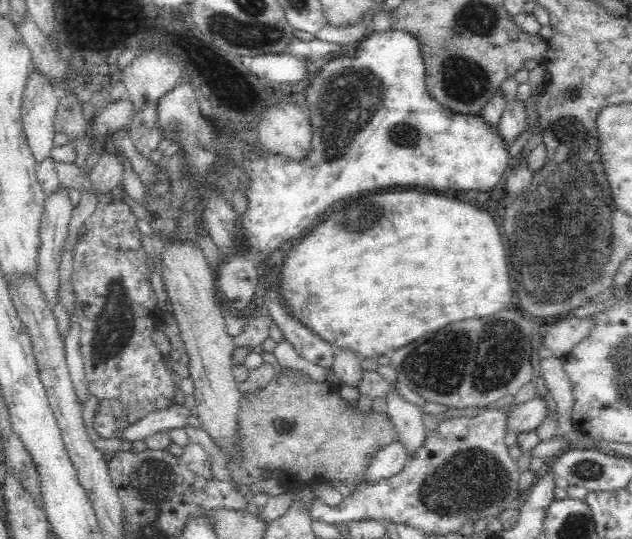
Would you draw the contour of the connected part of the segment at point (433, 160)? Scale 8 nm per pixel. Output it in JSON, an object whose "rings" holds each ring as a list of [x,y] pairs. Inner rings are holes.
{"rings":[[[389,29],[381,31],[373,31],[371,35],[365,36],[356,48],[356,54],[354,57],[349,56],[337,57],[333,60],[326,60],[322,66],[321,71],[316,78],[313,78],[307,87],[307,104],[308,104],[308,117],[312,126],[312,143],[311,150],[307,153],[307,158],[303,158],[301,162],[297,160],[291,160],[285,156],[273,155],[267,151],[261,150],[261,146],[257,148],[257,152],[248,150],[245,148],[245,144],[239,140],[237,135],[225,135],[223,131],[219,131],[207,117],[201,115],[197,104],[197,96],[193,87],[182,79],[175,88],[172,88],[164,94],[158,100],[158,125],[161,127],[162,135],[165,138],[171,138],[173,140],[174,147],[172,149],[182,152],[183,158],[187,161],[187,166],[191,169],[191,174],[197,178],[199,176],[205,176],[205,172],[209,170],[211,164],[219,164],[227,158],[227,150],[231,154],[231,160],[239,160],[241,167],[247,170],[251,182],[249,182],[249,189],[246,192],[248,198],[247,210],[241,215],[241,226],[245,238],[247,238],[247,244],[243,246],[241,254],[235,256],[228,256],[224,258],[224,262],[221,262],[216,277],[214,277],[214,284],[216,284],[216,296],[219,298],[225,298],[230,304],[231,310],[240,310],[243,312],[249,306],[251,298],[253,298],[253,288],[258,282],[259,268],[263,260],[269,258],[281,244],[287,242],[287,240],[299,239],[302,235],[308,232],[309,228],[315,226],[319,219],[323,216],[323,212],[330,206],[333,206],[335,202],[347,199],[351,196],[359,195],[362,192],[370,190],[381,190],[381,188],[395,188],[395,186],[403,186],[403,188],[413,188],[419,186],[419,188],[431,188],[431,190],[437,190],[437,192],[445,193],[448,191],[467,191],[467,190],[481,190],[481,192],[487,192],[491,188],[495,188],[499,184],[499,180],[512,164],[512,157],[509,154],[507,147],[509,144],[503,140],[496,126],[491,126],[488,122],[483,120],[480,112],[477,114],[461,114],[460,112],[453,112],[449,108],[445,108],[442,104],[439,104],[426,86],[426,68],[423,62],[420,42],[416,36],[413,36],[410,32],[403,31],[401,29]]]}

